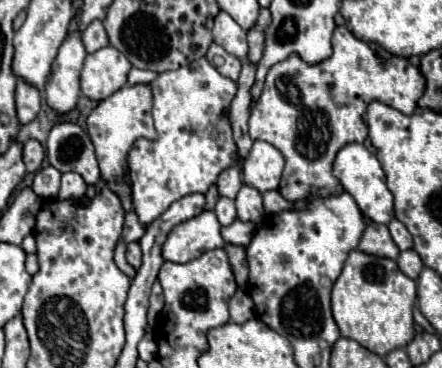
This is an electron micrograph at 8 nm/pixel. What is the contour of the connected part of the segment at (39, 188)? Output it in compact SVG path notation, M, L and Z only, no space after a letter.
M52 166L42 168L42 170L36 172L34 182L32 182L32 188L44 200L52 200L60 192L60 178L62 178L62 174L56 168L52 168Z

